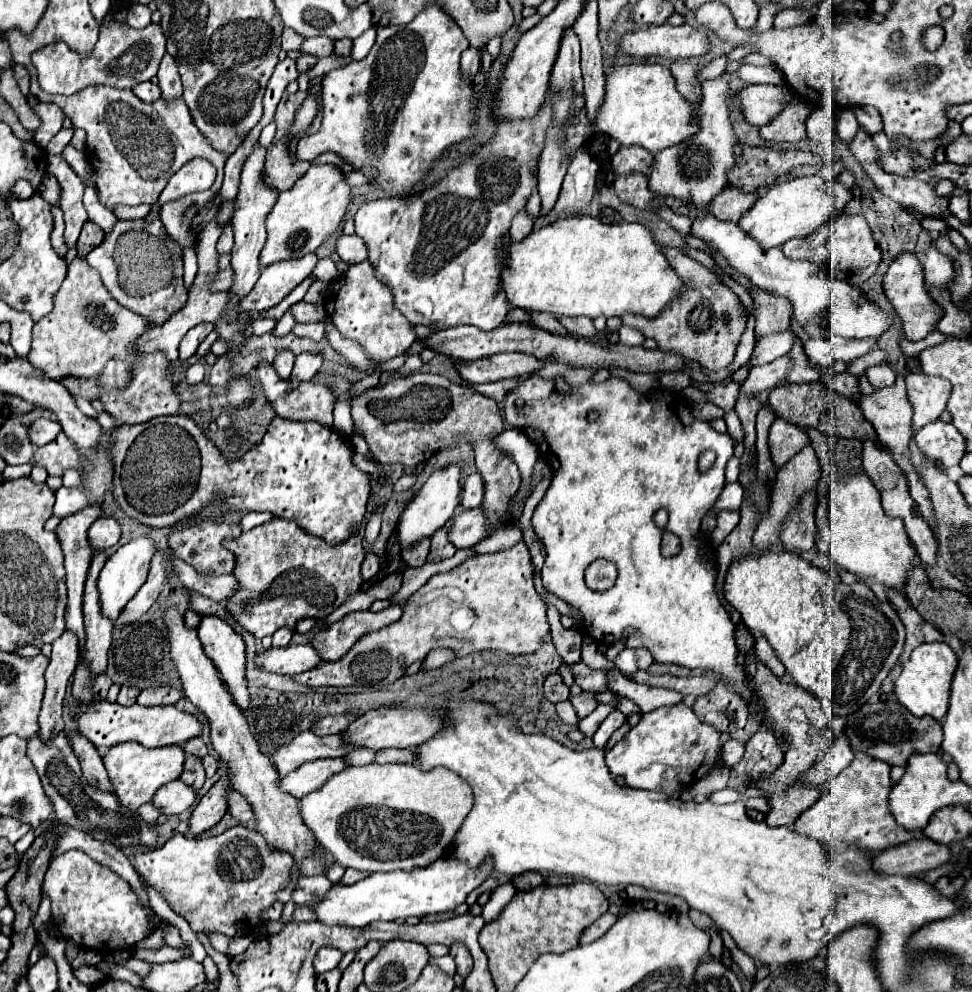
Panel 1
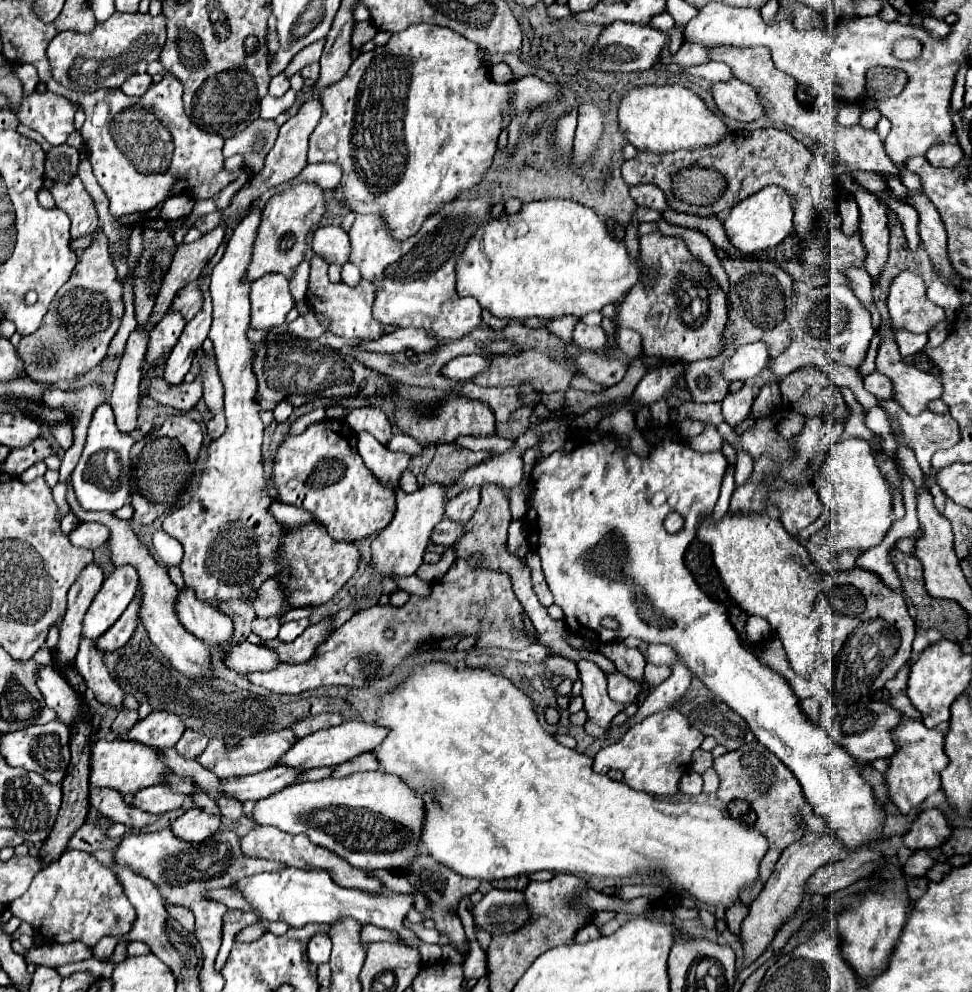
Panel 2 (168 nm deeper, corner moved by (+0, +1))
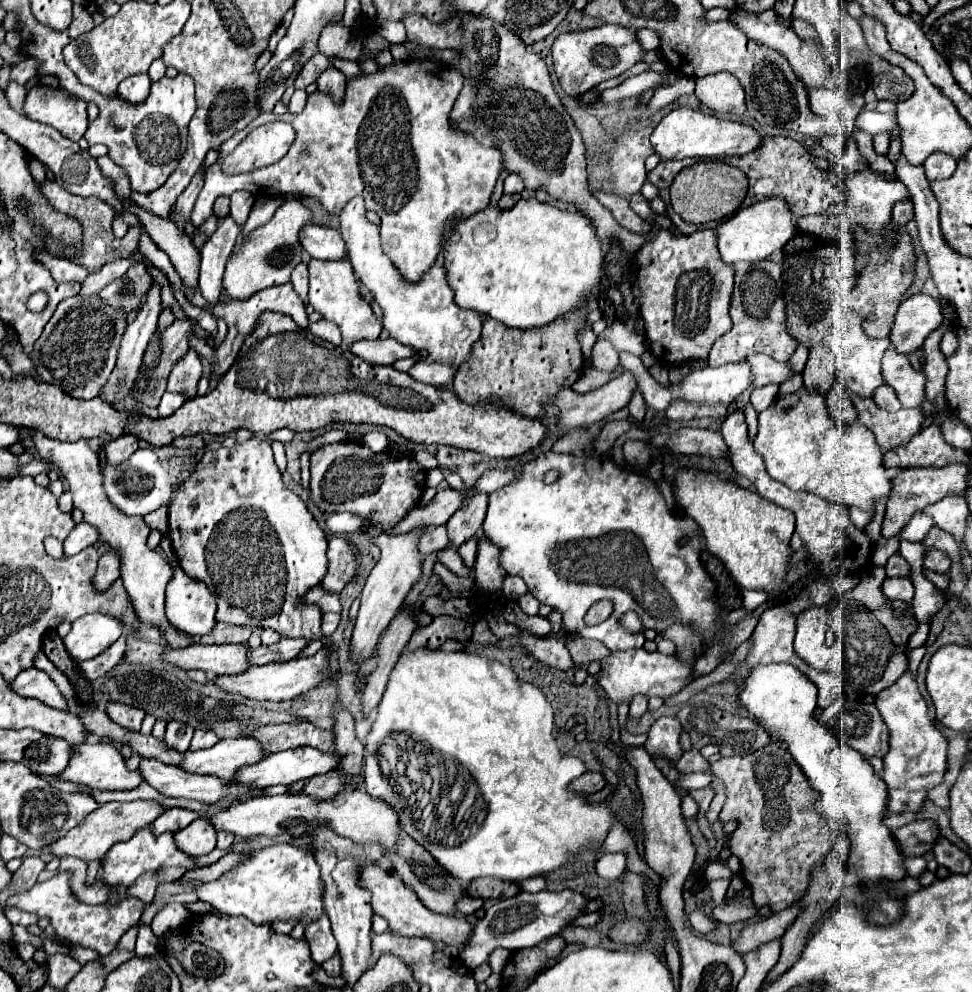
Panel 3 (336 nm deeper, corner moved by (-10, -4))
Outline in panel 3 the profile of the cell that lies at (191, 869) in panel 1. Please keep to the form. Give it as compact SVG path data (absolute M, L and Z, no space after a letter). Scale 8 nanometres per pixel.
M142 828L140 832L136 832L136 836L132 836L132 840L114 844L108 850L108 854L104 856L102 866L104 866L102 882L112 884L112 886L124 886L124 888L130 888L142 874L158 872L158 870L162 870L166 866L180 866L180 868L186 868L186 870L198 870L200 868L196 864L194 856L188 856L182 850L178 850L172 832L164 832L160 836L154 836L150 832L150 828Z

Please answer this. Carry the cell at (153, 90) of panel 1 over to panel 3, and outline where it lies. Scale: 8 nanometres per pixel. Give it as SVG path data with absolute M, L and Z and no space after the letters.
M146 74L130 76L126 80L126 84L120 84L120 88L118 88L118 96L132 104L144 102L148 98L148 94L150 94L150 78Z

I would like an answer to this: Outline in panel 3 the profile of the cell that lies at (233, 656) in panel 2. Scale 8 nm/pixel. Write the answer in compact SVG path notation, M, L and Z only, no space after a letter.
M192 644L188 648L166 650L162 658L184 670L196 668L220 676L220 674L246 672L252 666L248 650L250 650L248 644L224 644L224 646Z

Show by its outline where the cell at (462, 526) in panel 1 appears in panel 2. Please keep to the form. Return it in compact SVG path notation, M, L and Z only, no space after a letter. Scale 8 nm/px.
M442 519L436 527L434 527L434 531L432 531L432 535L430 535L430 543L434 543L434 545L444 545L444 547L452 547L460 537L462 537L462 525L460 523L454 523L454 521L450 521L450 519Z

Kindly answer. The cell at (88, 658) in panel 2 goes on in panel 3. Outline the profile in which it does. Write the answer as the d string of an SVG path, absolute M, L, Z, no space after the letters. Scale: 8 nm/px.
M108 702L106 704L106 714L116 722L120 724L122 728L128 728L128 730L140 730L140 724L144 720L144 710L140 708L132 708L128 704L122 704L122 702Z

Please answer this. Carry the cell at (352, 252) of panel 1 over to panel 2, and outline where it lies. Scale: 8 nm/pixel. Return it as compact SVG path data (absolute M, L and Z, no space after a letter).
M318 227L312 235L312 251L326 263L344 265L350 255L350 239L342 227Z

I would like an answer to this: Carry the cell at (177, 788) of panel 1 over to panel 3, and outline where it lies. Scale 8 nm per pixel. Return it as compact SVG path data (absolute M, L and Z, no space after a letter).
M134 800L134 802L106 802L100 804L94 812L90 812L82 824L72 828L66 836L56 840L54 844L48 846L48 850L54 856L78 856L86 862L102 858L112 844L130 840L138 830L150 826L162 812L166 812L166 806L158 804L156 800Z

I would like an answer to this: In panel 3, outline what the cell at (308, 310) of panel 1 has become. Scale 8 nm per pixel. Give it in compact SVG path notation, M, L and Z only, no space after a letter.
M324 318L318 320L316 324L310 324L308 330L310 330L314 336L318 336L318 338L322 338L322 340L326 340L326 342L332 342L332 344L336 344L336 346L342 342L342 338L340 338L340 328Z

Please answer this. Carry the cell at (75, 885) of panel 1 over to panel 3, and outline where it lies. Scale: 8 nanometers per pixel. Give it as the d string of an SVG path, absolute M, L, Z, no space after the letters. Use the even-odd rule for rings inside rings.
M58 872L54 878L46 882L36 882L34 888L28 890L26 894L10 898L8 904L18 906L20 910L26 910L30 914L36 914L38 918L50 918L50 926L54 928L54 934L70 942L72 946L92 948L100 956L108 956L116 948L116 942L120 940L120 936L140 920L146 904L140 898L130 896L120 888L110 888L108 900L104 904L98 904L98 906L84 904L70 890L70 878L72 878L72 872ZM114 898L118 898L116 904L112 904Z

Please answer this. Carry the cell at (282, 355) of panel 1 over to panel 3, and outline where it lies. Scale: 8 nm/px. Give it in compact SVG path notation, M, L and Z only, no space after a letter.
M275 441L271 443L274 460L276 462L276 465L278 466L278 469L280 470L280 473L284 473L287 468L287 460L285 456L285 449L282 442Z

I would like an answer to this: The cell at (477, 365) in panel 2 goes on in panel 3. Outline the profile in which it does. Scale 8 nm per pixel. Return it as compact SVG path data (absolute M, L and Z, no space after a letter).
M420 360L414 364L414 368L410 368L408 372L414 380L424 382L424 384L432 384L436 388L446 386L454 380L456 376L456 368L448 366L448 364L440 364L440 362L432 362L428 364L426 360Z

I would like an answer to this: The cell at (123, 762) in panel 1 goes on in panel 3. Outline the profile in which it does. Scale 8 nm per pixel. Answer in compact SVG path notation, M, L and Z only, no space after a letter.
M84 742L84 744L74 746L72 760L70 760L68 768L64 770L64 774L60 774L60 778L68 780L68 782L80 782L80 784L86 784L96 790L134 790L144 780L140 770L130 772L126 768L126 760L124 760L122 752L116 746L106 744L106 742L96 742L96 744Z

